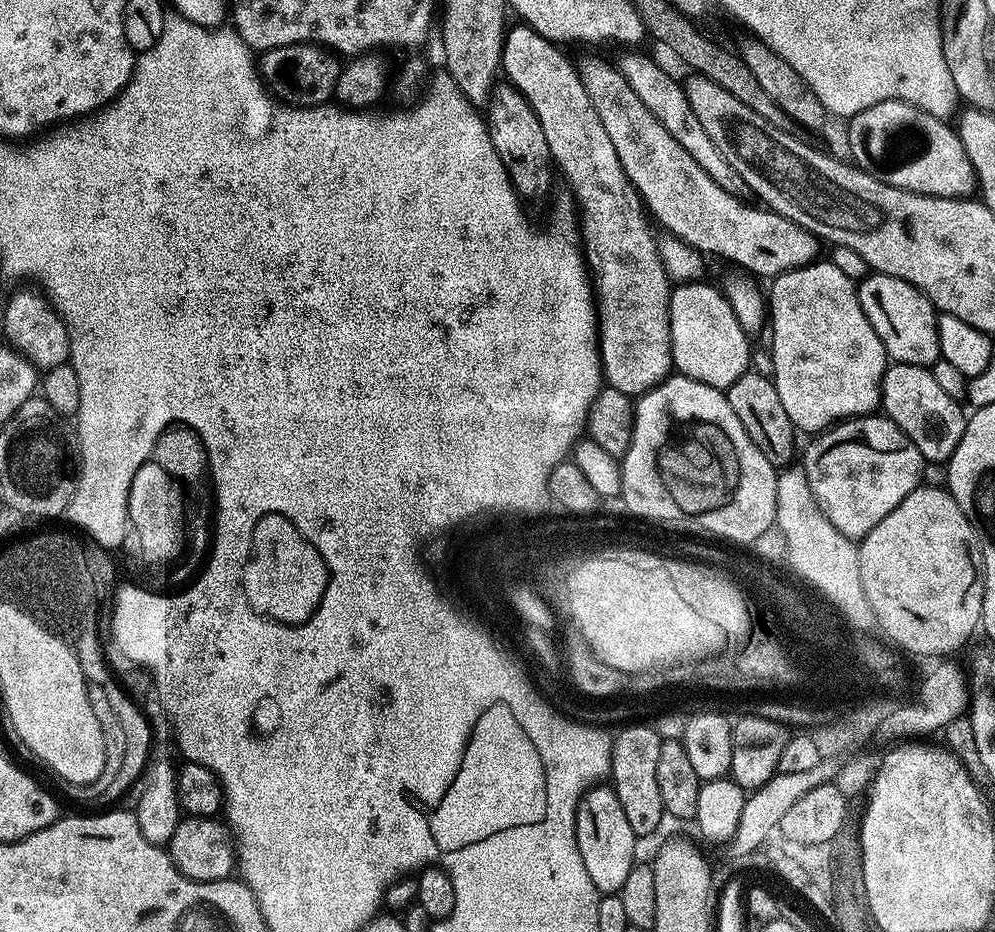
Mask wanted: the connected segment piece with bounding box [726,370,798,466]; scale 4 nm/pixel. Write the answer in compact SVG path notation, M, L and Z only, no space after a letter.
M755 370L746 371L742 378L738 378L738 382L726 389L726 395L734 414L738 414L738 422L746 426L746 434L750 434L754 446L758 446L758 450L762 450L762 454L766 454L772 464L791 465L792 455L796 452L798 430L790 422L790 414L786 414L786 409L778 398L776 383L772 381L771 375L764 373L763 376Z

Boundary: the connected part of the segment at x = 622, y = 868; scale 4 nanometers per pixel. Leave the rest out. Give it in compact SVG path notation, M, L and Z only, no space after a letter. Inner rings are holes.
M593 786L584 793L584 799L576 808L576 841L578 854L582 854L582 862L586 865L586 874L590 874L590 882L594 882L594 886L602 894L619 893L632 865L637 863L638 837L612 787Z

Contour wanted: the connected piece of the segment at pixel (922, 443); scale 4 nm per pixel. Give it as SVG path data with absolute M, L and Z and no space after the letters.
M889 363L880 383L880 403L883 415L892 420L918 446L925 461L943 464L954 454L964 433L966 412L960 409L961 401L946 394L934 378L931 367L910 366L909 364Z

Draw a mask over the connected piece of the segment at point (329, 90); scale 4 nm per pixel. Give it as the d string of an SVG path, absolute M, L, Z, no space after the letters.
M291 44L267 49L261 55L258 67L265 81L285 103L295 104L297 107L312 107L331 101L342 64L329 49L321 45Z

